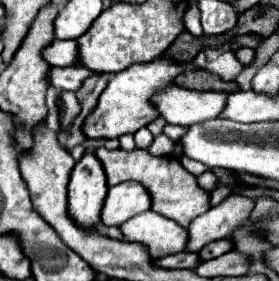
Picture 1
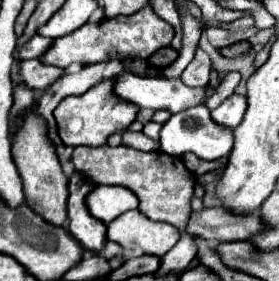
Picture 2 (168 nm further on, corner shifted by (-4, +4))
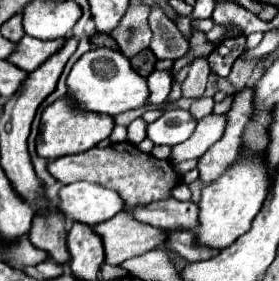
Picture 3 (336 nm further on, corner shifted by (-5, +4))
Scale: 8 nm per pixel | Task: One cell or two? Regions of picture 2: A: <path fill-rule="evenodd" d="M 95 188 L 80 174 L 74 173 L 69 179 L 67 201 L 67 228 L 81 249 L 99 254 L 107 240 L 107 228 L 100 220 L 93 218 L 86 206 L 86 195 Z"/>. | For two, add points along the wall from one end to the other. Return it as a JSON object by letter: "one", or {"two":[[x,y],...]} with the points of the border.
{"A":"one"}

